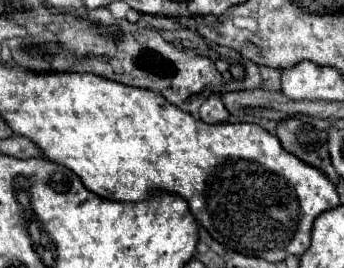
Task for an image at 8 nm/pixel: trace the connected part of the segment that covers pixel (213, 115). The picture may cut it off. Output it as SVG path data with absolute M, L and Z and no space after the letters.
M216 92L212 94L202 106L200 106L200 120L204 122L210 122L210 124L218 124L218 122L224 122L228 118L228 110L222 102L222 94Z

